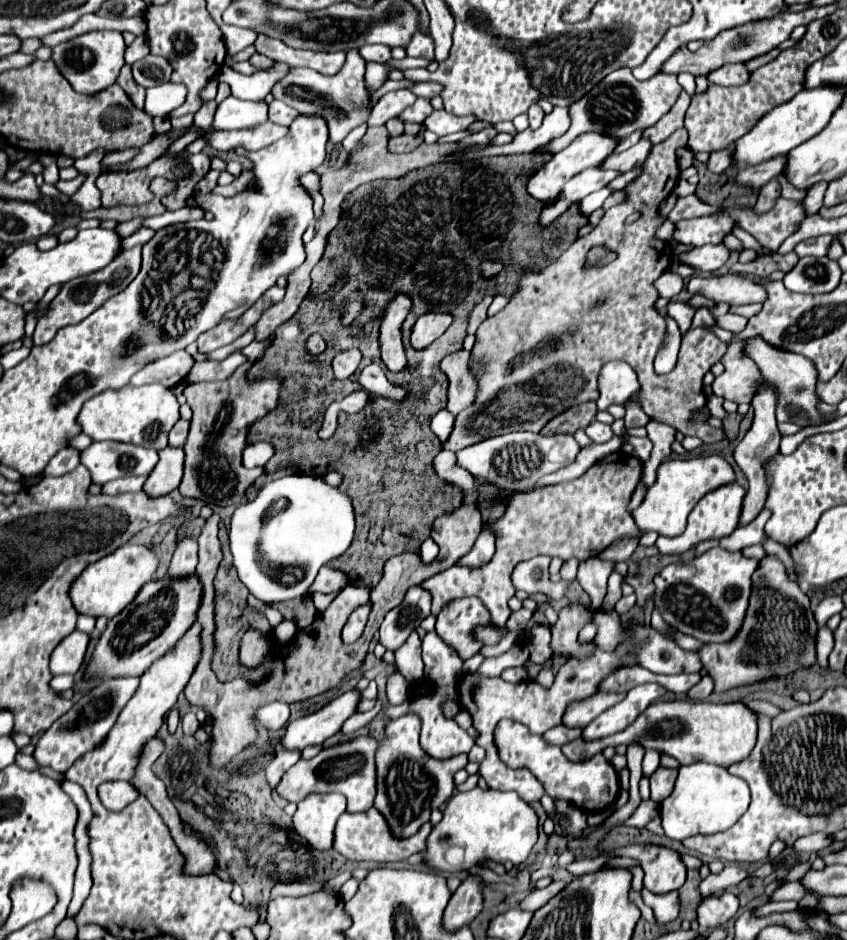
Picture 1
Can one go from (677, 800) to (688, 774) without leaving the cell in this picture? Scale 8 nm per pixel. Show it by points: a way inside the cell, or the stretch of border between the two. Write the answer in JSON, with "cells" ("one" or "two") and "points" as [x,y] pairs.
{"cells":"one","points":[[690,788]]}

